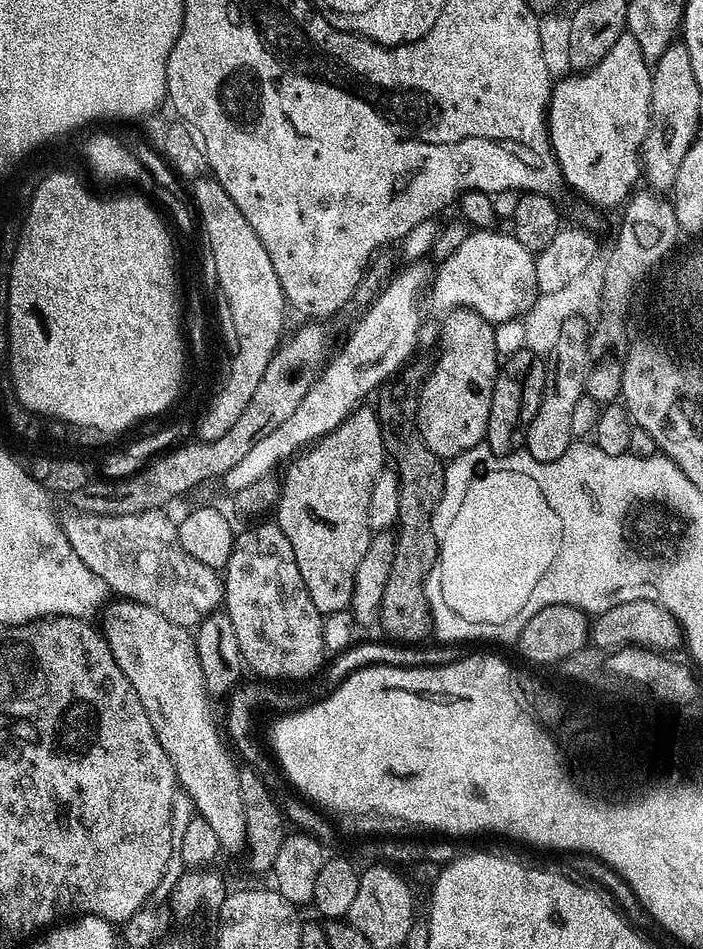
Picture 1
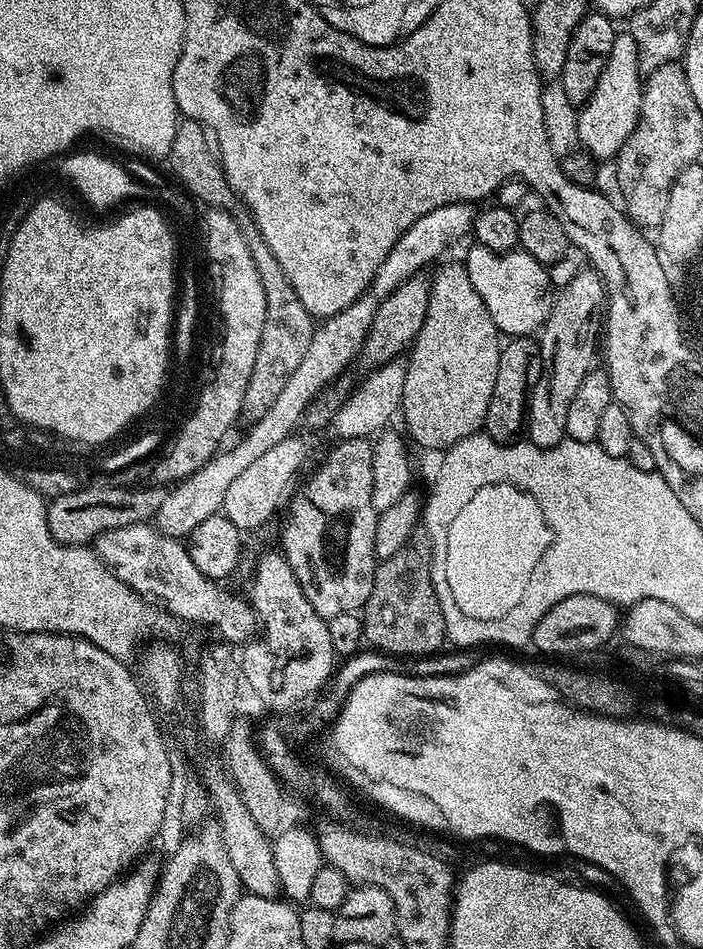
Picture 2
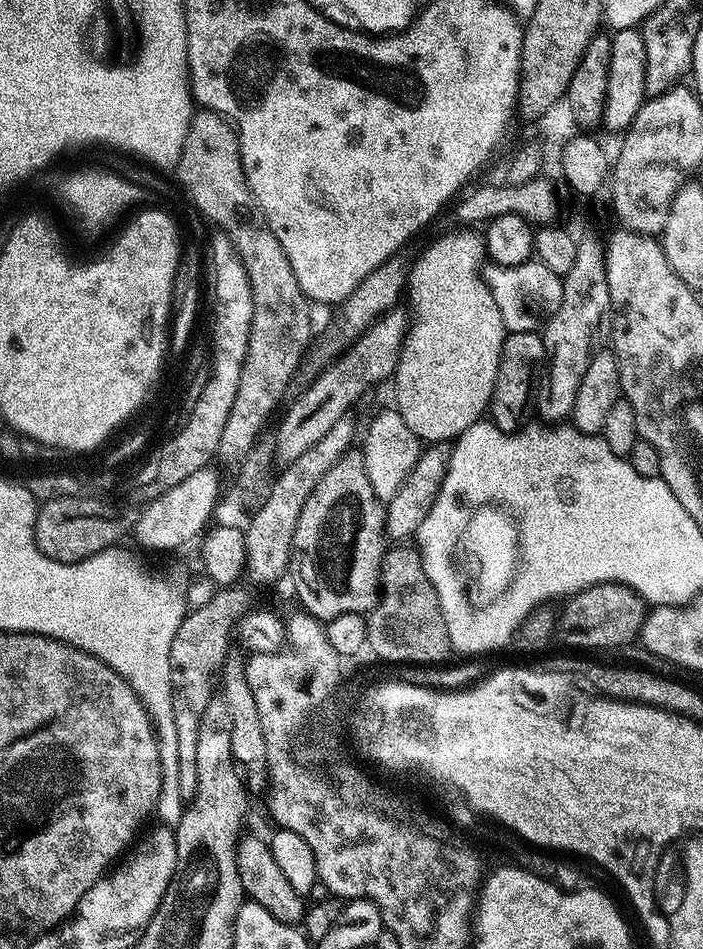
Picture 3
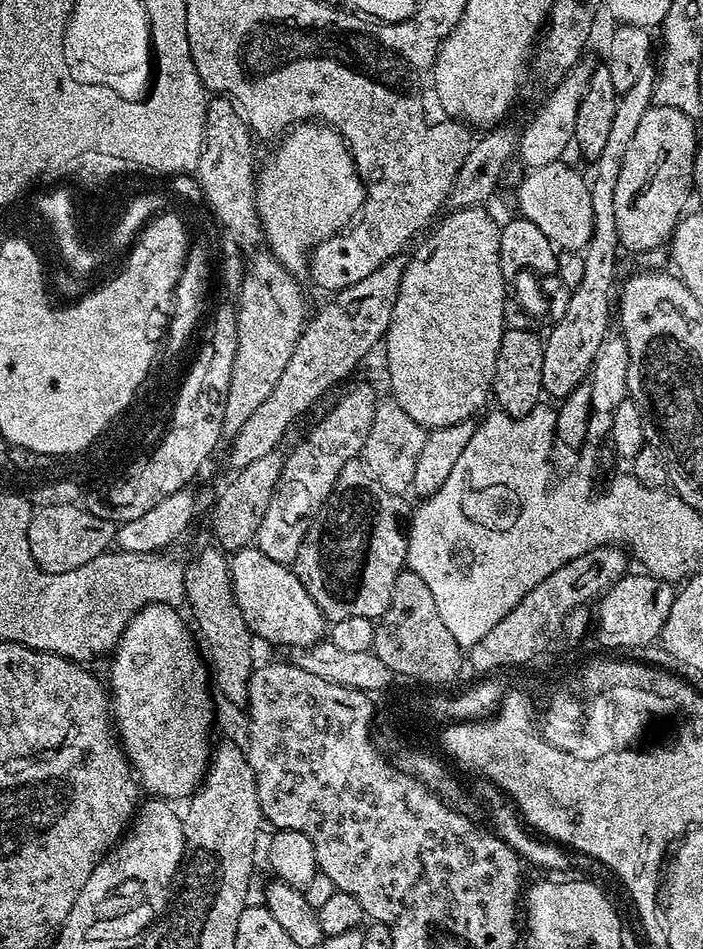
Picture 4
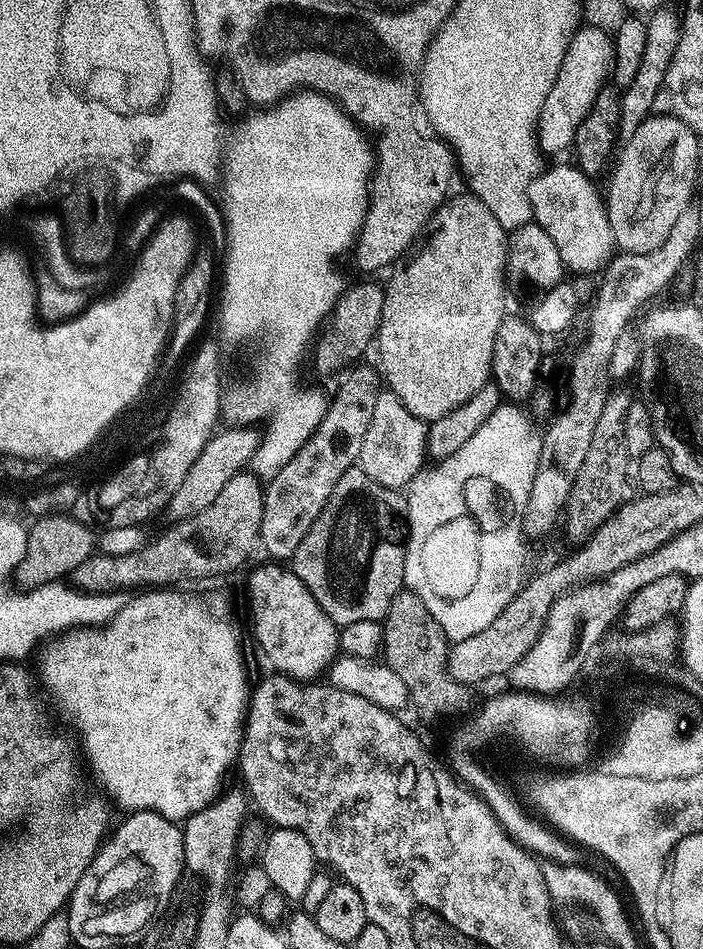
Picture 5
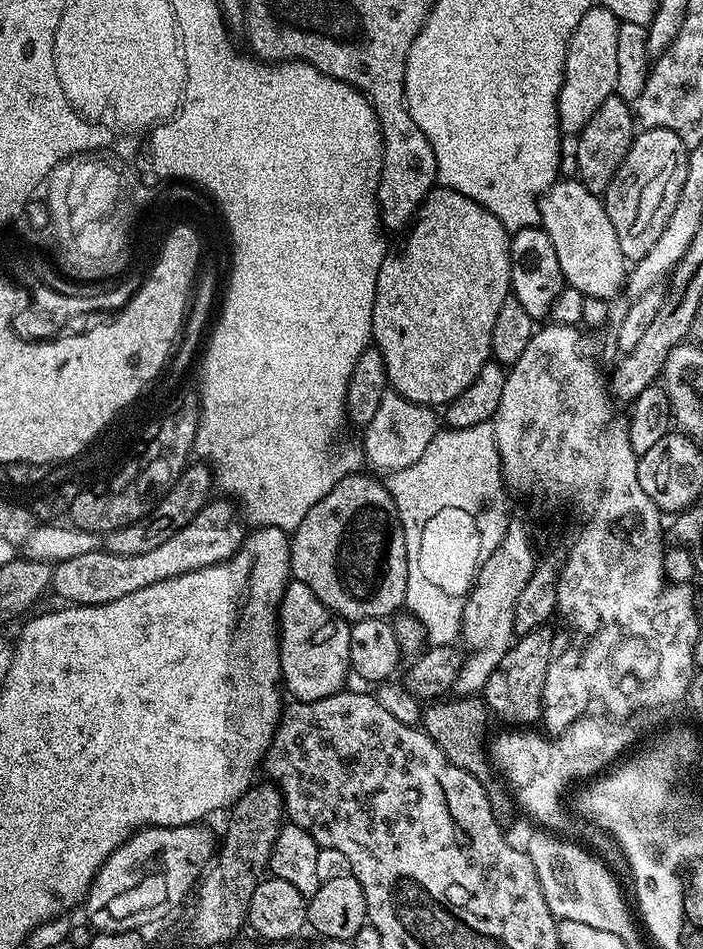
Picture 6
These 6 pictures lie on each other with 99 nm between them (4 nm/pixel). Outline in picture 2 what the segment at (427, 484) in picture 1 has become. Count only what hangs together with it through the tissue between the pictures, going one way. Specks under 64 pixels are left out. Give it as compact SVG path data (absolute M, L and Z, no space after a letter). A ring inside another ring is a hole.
M424 534L413 535L398 554L377 563L374 591L362 609L364 639L373 649L393 656L425 656L445 647L444 615L431 570L432 544Z

